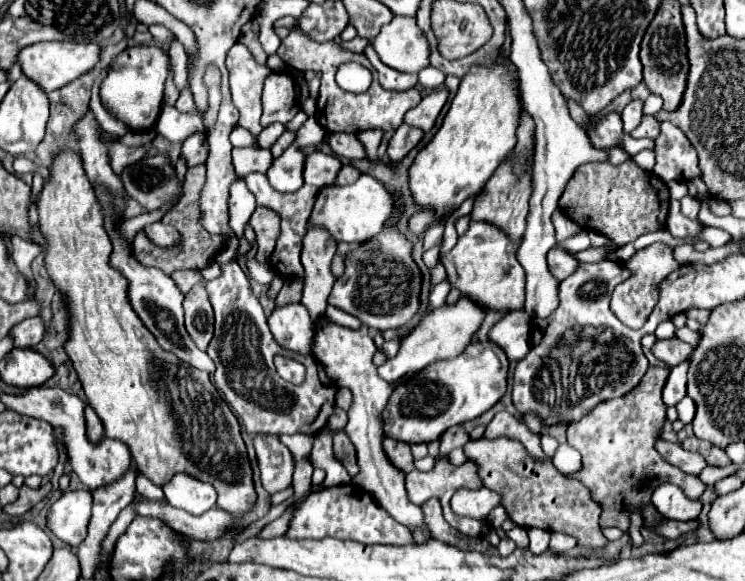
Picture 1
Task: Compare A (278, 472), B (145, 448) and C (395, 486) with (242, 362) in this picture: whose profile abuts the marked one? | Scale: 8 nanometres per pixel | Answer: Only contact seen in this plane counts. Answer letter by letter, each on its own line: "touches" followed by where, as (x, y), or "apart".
A: touches (266, 433)
B: touches (223, 398)
C: touches (325, 371)

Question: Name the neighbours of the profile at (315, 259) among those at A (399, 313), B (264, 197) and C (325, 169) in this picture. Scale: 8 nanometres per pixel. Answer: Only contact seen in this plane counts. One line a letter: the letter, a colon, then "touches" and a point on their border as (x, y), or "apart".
A: touches (330, 292)
B: touches (301, 252)
C: apart

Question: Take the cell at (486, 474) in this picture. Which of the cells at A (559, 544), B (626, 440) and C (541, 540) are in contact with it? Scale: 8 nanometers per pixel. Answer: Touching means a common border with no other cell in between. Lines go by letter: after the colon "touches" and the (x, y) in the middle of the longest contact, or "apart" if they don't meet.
A: touches (568, 534)
B: touches (592, 498)
C: touches (539, 528)

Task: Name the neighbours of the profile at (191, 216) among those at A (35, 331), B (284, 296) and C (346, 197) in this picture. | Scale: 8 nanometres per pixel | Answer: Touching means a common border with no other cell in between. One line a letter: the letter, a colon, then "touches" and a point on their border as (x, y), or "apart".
A: apart
B: apart
C: apart

